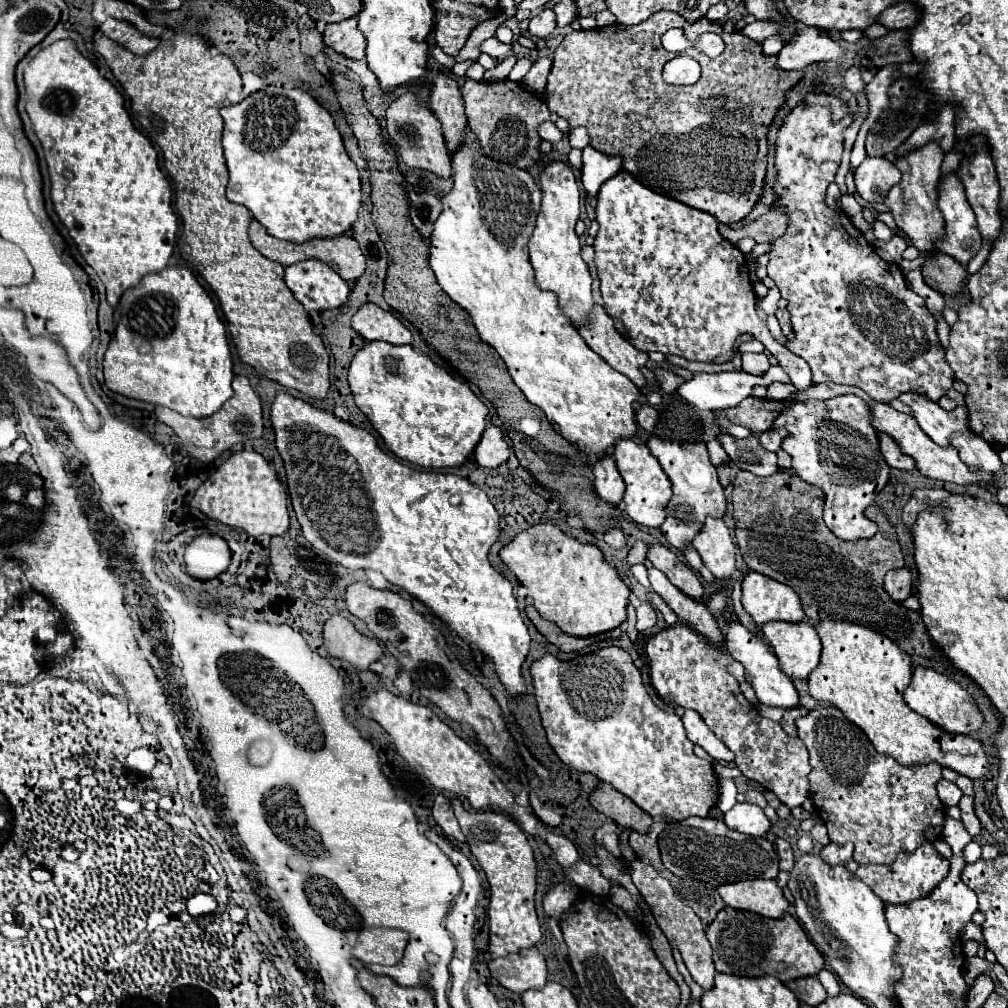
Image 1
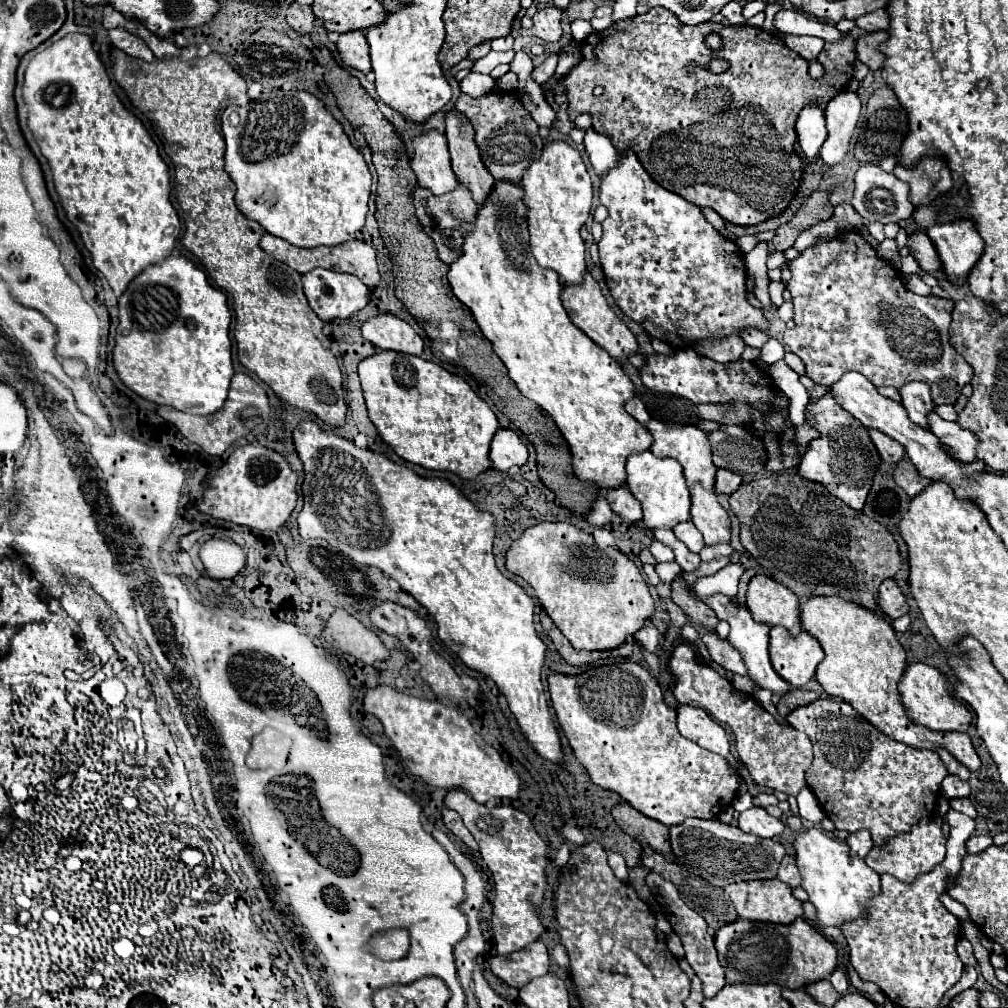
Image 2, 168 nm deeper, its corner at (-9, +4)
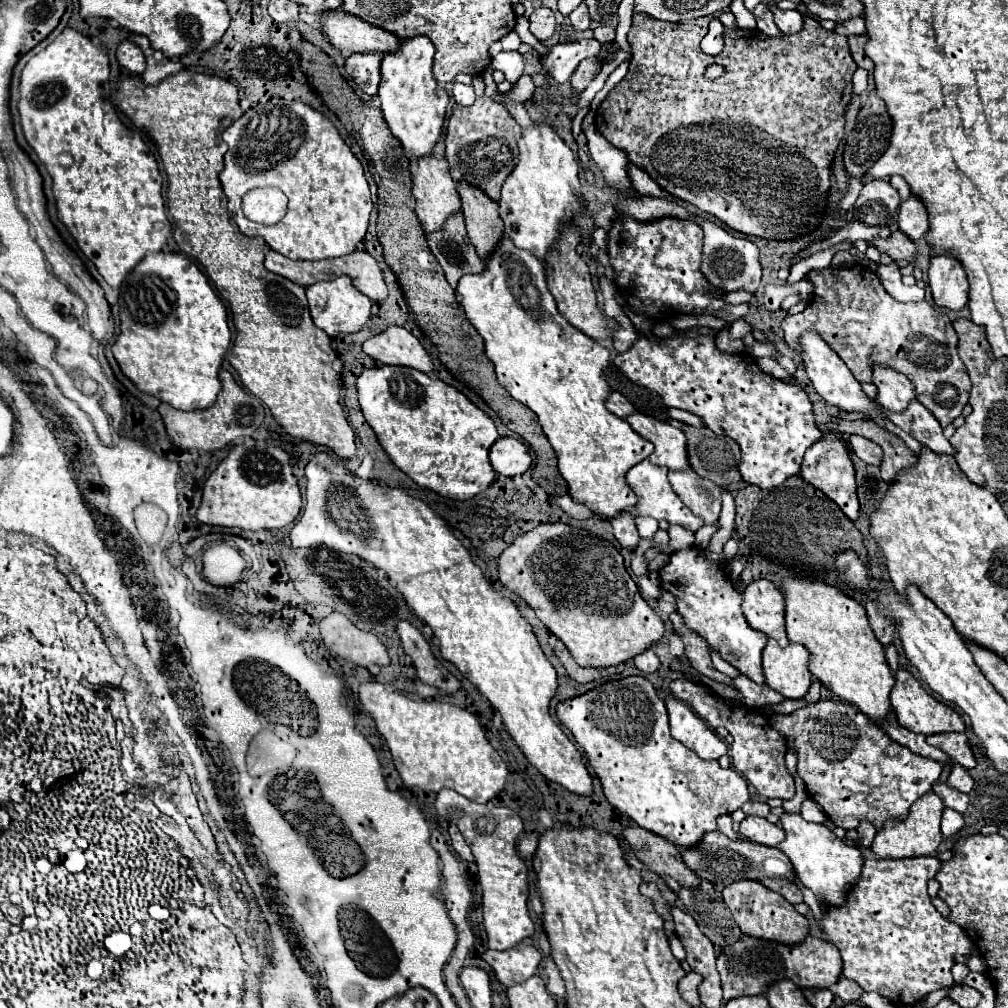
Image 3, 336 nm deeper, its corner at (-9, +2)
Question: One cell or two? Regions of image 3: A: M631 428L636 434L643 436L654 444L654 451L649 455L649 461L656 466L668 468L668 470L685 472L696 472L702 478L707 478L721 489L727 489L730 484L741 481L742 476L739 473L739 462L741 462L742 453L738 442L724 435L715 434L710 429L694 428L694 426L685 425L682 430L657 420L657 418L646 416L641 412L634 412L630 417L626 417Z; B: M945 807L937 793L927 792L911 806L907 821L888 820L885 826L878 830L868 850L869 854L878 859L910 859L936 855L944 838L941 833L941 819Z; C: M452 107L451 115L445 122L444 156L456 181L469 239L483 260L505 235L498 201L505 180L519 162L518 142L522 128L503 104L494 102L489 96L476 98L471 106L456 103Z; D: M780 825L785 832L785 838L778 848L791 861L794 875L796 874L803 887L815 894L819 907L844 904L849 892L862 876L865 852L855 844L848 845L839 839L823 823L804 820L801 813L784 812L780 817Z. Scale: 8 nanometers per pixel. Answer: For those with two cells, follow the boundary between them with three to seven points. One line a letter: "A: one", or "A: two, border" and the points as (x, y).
A: two, border (682, 430), (686, 437), (686, 450), (692, 468)
B: one
C: two, border (456, 181), (464, 178), (480, 187), (492, 199), (497, 201)
D: one

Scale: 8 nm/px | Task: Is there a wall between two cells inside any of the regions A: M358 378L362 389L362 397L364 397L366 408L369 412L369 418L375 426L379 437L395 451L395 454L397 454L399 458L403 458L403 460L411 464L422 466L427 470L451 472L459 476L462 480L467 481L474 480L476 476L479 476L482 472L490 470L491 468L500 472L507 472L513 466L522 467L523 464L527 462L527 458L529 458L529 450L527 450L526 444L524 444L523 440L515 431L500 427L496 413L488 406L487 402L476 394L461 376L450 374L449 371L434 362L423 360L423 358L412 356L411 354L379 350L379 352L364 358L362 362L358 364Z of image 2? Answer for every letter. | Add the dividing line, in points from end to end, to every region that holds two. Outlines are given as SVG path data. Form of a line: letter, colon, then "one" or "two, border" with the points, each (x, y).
A: two, border (500, 427), (489, 443), (489, 458), (492, 467)

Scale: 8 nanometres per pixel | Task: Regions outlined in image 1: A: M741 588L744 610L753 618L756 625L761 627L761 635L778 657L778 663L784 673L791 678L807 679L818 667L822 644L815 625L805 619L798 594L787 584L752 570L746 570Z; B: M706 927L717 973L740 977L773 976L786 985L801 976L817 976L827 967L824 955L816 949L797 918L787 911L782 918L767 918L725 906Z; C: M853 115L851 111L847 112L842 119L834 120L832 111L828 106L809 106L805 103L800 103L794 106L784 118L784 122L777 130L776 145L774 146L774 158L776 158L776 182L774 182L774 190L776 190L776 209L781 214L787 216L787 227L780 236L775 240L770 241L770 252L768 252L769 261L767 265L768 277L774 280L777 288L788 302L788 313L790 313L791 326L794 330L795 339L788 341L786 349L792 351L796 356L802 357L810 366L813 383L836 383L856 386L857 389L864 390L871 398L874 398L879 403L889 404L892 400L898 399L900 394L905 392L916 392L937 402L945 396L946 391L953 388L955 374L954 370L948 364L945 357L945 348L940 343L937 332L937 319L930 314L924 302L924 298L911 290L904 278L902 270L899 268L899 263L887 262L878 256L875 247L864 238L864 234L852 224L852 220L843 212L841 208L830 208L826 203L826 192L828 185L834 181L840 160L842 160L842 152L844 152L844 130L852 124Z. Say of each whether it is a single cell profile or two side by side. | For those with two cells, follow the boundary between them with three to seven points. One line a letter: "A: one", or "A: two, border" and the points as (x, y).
A: two, border (804, 619), (795, 622), (770, 620), (760, 626)
B: one
C: one

